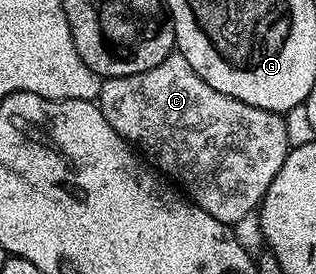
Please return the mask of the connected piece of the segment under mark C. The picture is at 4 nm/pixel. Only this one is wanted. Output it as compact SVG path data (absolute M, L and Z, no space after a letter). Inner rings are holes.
M171 53L168 57L164 57L164 61L160 61L160 65L156 65L156 69L148 69L144 73L105 80L96 102L104 113L104 117L108 117L108 125L112 125L112 129L116 133L120 133L120 137L124 137L131 147L141 152L167 180L175 179L175 181L170 181L173 181L185 192L190 202L200 209L204 209L204 213L212 213L212 217L216 217L216 221L227 225L235 225L234 223L248 218L249 215L251 218L257 212L268 185L272 185L272 177L276 177L276 173L280 173L280 165L284 165L286 154L290 152L292 146L290 135L286 132L286 123L282 120L285 118L279 112L256 109L256 105L244 105L244 101L236 101L236 97L228 97L224 93L219 93L217 89L212 89L212 85L208 85L208 81L200 78L196 73L196 69L192 69L192 65L188 65L188 61L184 61L184 57L177 53Z

